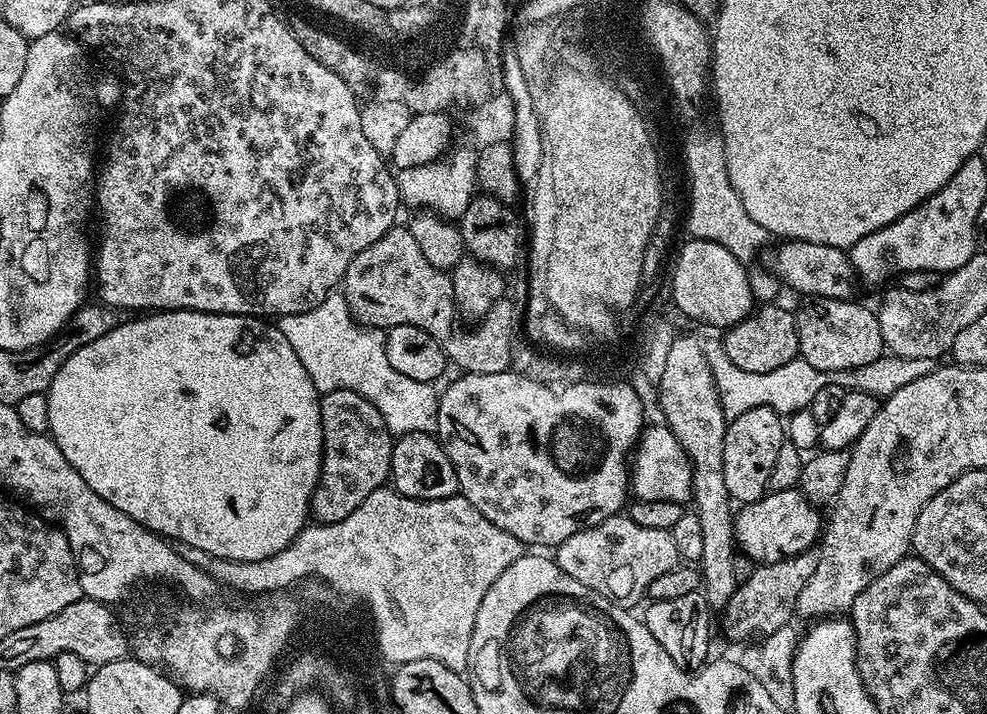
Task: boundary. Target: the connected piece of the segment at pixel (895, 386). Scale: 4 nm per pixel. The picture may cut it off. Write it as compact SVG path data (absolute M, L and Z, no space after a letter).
M709 343L706 351L710 370L714 374L714 382L722 402L722 410L725 417L728 418L741 416L746 414L746 410L755 408L772 408L784 418L788 418L791 412L803 413L810 406L810 402L814 402L818 390L822 390L822 386L827 384L842 386L845 391L870 393L877 398L887 398L895 390L900 390L909 382L914 382L915 379L932 373L938 366L937 361L930 358L897 356L892 362L896 364L877 362L850 370L836 370L827 373L817 368L812 369L810 362L797 358L786 362L786 366L778 366L778 370L770 370L766 374L750 374L750 370L741 370L739 366L734 366L734 362L730 362L726 350L719 343L712 345Z

